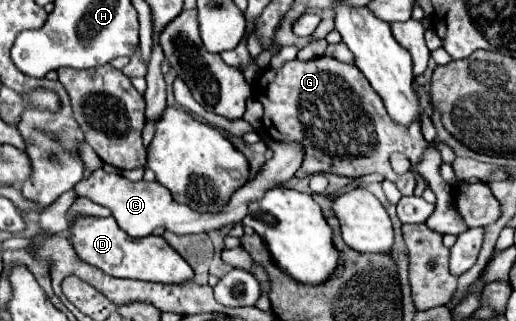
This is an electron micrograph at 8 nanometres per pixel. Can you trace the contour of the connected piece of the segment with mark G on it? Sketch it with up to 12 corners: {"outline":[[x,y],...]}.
{"outline":[[285,62],[255,84],[297,178],[381,174],[413,196],[429,142],[391,124],[353,64]]}

